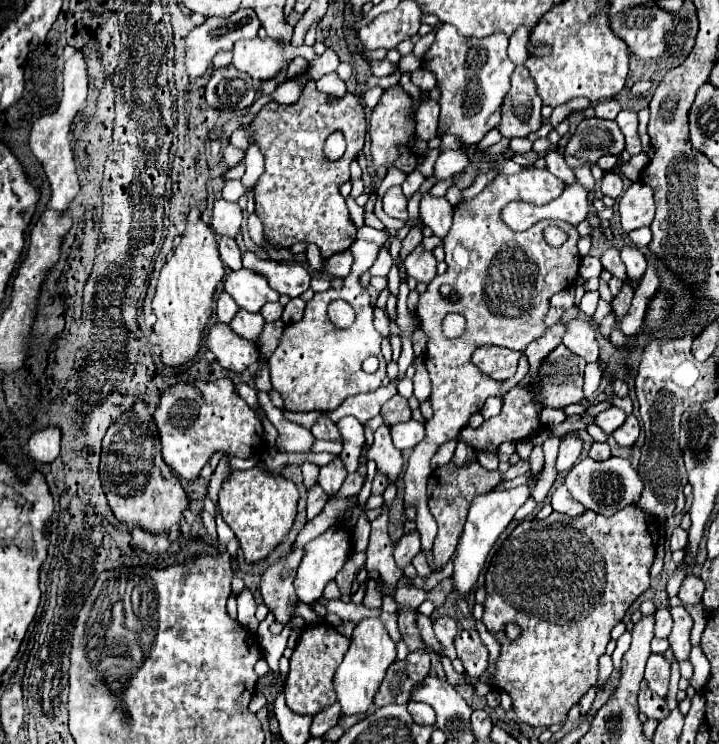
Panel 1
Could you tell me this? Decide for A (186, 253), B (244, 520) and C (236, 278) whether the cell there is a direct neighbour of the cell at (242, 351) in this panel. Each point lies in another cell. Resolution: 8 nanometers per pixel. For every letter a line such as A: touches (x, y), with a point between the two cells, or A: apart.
A: touches (204, 335)
B: apart
C: apart

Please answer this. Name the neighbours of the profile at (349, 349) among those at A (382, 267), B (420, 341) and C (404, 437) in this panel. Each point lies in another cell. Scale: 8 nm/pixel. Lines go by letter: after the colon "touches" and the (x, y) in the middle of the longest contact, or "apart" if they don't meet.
A: touches (374, 260)
B: apart
C: apart

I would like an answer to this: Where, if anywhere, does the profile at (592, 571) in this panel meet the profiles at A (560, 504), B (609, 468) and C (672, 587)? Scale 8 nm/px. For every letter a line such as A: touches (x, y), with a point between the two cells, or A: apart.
A: touches (568, 514)
B: touches (611, 515)
C: apart

